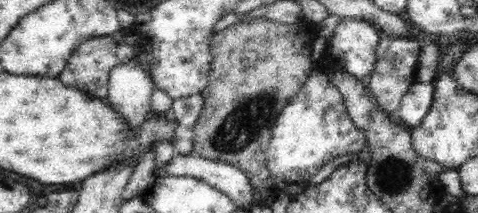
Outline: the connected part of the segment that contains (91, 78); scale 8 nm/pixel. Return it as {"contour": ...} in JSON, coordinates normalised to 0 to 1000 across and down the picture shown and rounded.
{"contour":[[[236,155],[222,174],[180,188],[157,230],[138,319],[119,347],[119,366],[130,371],[140,404],[163,408],[165,423],[176,423],[199,460],[222,465],[226,455],[226,352],[232,315],[287,258],[287,239],[266,211],[253,174],[251,155]]]}

